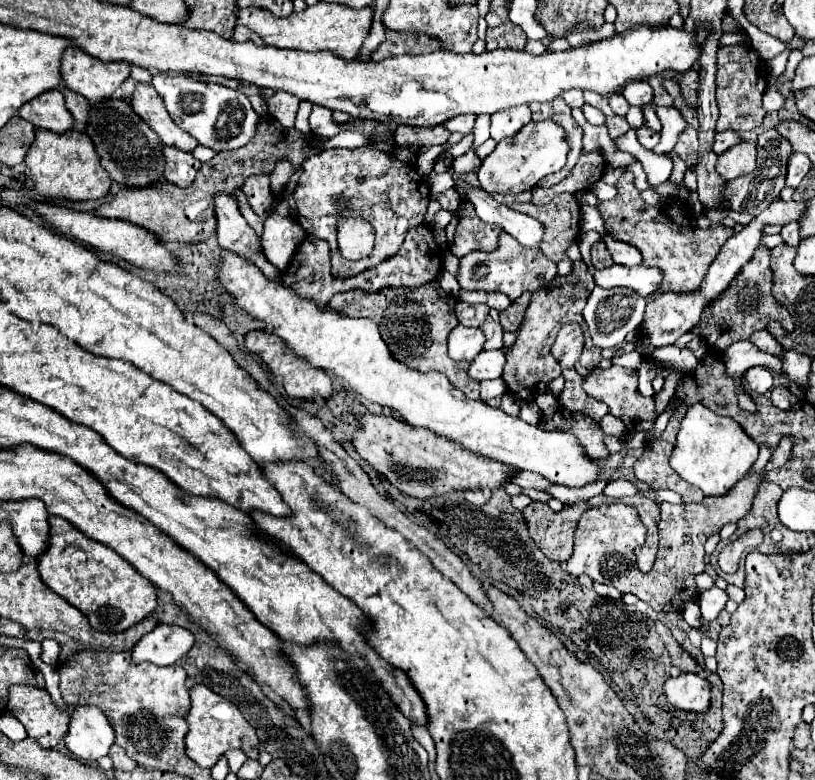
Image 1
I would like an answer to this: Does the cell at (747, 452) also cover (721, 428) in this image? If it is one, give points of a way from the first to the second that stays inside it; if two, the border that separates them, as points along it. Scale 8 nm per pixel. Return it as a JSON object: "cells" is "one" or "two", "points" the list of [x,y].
{"cells":"one","points":[[733,442]]}

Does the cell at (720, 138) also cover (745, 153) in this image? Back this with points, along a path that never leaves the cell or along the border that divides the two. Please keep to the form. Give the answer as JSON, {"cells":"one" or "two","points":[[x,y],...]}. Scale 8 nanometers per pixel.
{"cells":"two","points":[[718,156],[722,155],[725,151],[730,150],[731,147],[738,146],[739,143],[742,143],[744,141]]}

